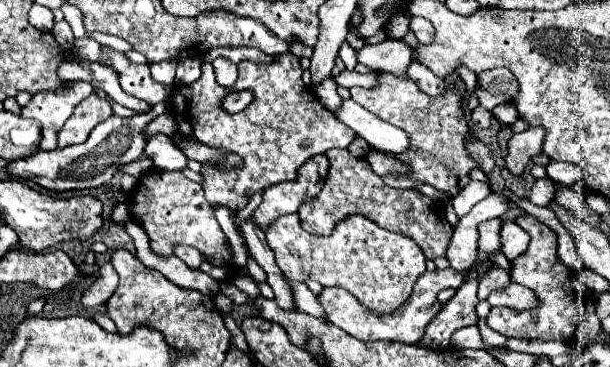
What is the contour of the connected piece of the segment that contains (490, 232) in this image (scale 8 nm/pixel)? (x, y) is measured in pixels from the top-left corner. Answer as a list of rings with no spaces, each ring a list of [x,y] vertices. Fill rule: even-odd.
[[[491,219],[481,223],[479,229],[479,259],[477,261],[487,261],[487,253],[501,249],[499,241],[499,229],[501,229],[501,219]]]

